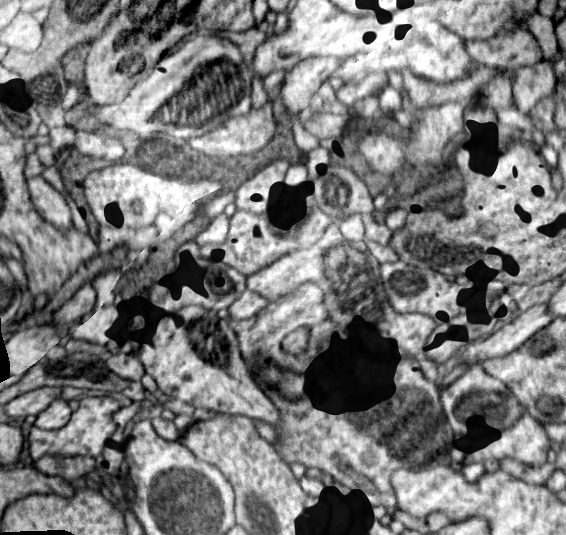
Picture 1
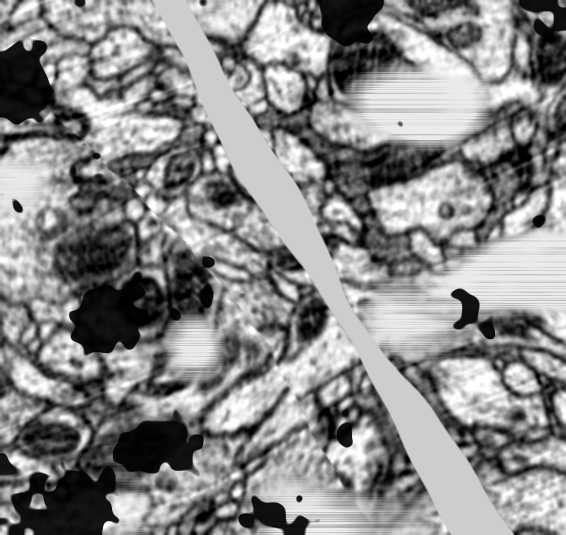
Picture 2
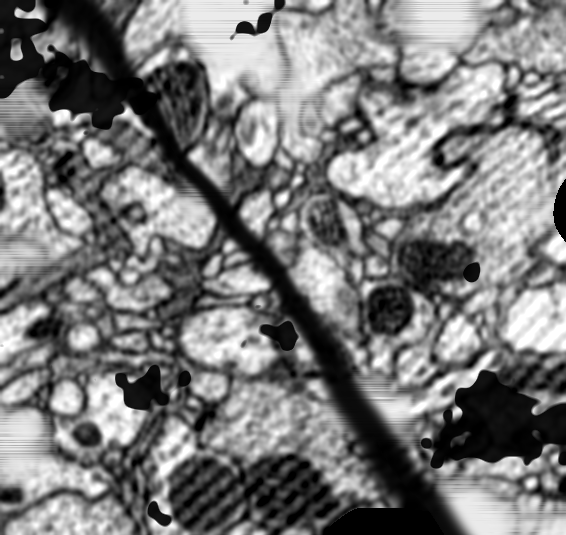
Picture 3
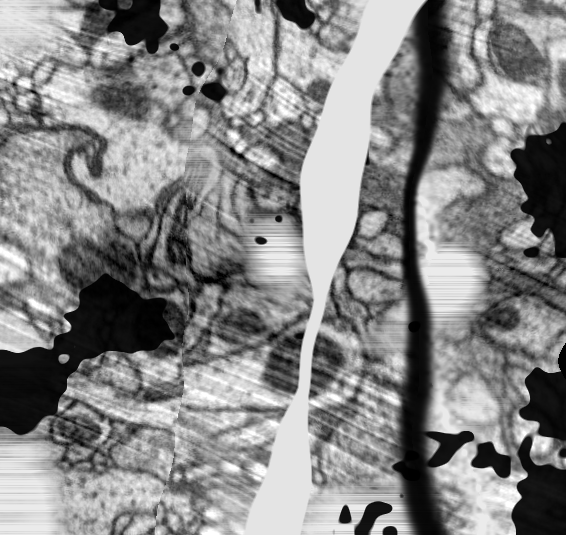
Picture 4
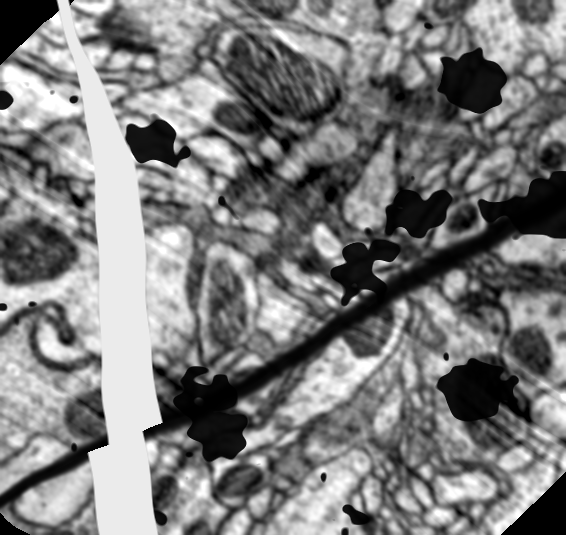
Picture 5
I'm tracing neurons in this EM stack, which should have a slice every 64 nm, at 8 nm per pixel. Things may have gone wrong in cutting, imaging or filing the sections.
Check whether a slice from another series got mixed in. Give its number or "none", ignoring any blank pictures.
none

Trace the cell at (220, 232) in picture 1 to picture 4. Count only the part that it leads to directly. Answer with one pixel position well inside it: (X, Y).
(388, 245)

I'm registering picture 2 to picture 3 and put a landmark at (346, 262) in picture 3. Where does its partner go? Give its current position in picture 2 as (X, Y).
(177, 244)

